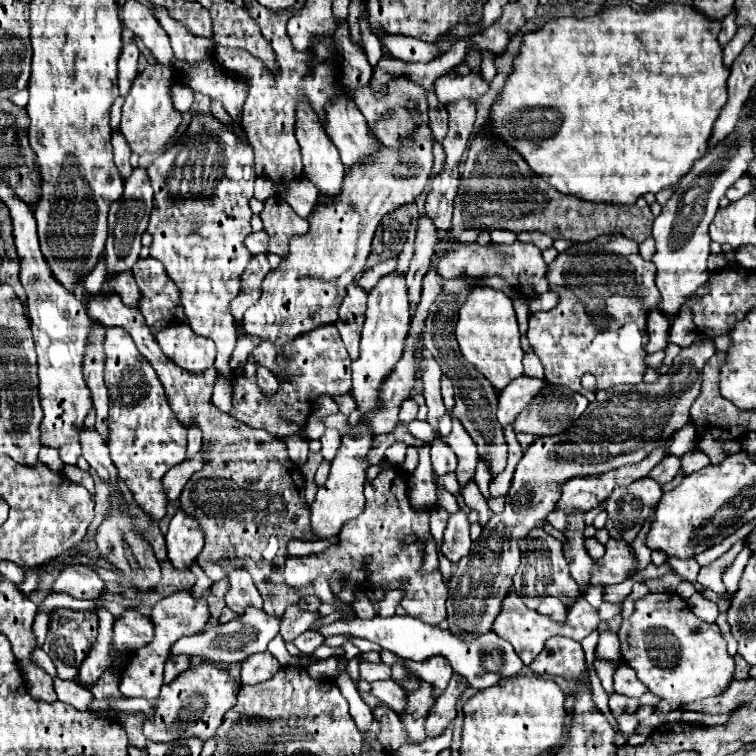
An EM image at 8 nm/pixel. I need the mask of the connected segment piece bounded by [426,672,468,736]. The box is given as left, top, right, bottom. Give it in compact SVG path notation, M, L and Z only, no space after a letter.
M454 672L448 688L442 692L442 696L436 700L434 708L430 710L430 716L426 720L428 736L442 734L442 730L448 726L448 722L456 716L456 704L464 690L468 690L468 684L464 684L464 680L460 680L460 676L456 676L456 672Z

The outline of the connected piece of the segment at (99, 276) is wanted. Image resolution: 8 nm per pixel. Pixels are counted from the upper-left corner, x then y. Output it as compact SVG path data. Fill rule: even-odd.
M102 254L96 268L84 278L84 286L90 294L100 294L104 282L106 282L106 272L104 272L104 254Z

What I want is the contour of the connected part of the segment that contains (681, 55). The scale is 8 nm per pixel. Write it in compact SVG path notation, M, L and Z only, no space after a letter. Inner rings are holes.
M606 4L604 10L590 18L556 18L550 20L544 28L536 32L524 34L524 44L520 46L520 54L514 60L514 70L504 86L504 92L496 98L490 112L490 126L496 136L506 140L510 146L514 146L516 138L546 138L540 140L540 146L514 146L532 172L546 176L550 180L550 186L556 188L562 194L574 194L582 200L590 202L614 202L614 204L634 204L636 198L644 196L646 192L660 192L664 188L672 188L678 184L678 180L690 170L694 160L706 154L710 148L710 136L716 118L720 116L720 110L728 102L728 74L730 70L724 66L724 54L722 46L718 44L718 33L720 32L720 20L708 20L700 10L696 10L690 4Z

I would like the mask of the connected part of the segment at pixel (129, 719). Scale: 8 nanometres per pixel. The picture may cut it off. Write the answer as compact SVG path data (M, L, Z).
M118 712L118 720L122 720L120 724L126 730L130 744L134 744L136 748L146 748L148 746L148 740L142 734L142 726L144 726L144 714L142 712L138 712L138 714Z

